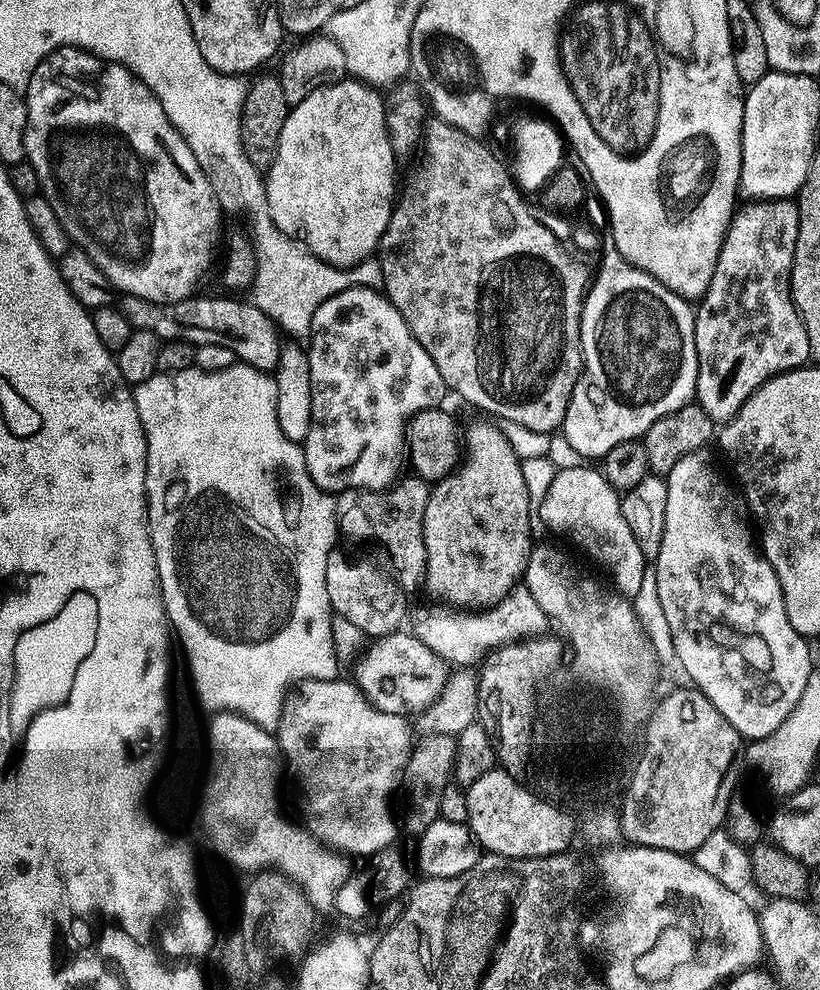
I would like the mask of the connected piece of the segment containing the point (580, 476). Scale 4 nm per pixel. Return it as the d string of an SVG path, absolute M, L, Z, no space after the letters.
M587 466L562 469L555 473L538 513L544 528L576 540L576 544L588 556L593 556L612 575L611 583L621 595L633 598L641 589L646 561L638 541L622 518L622 496L604 477L603 471L594 472Z

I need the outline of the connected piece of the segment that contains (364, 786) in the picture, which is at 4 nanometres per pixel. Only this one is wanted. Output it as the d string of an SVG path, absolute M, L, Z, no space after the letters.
M343 678L334 680L301 680L285 695L280 710L280 720L274 729L277 744L286 768L296 775L304 791L304 812L348 812L344 804L336 800L387 800L393 803L396 787L401 787L404 767L408 765L408 754L414 747L414 740L408 734L410 724L405 717L386 714L373 707L355 683L348 684Z

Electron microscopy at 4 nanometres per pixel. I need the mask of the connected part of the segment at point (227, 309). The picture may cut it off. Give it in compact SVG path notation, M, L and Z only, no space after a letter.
M193 294L186 300L173 304L150 302L146 298L125 295L118 307L135 330L150 330L161 342L181 340L197 346L213 344L234 350L237 361L257 368L260 372L271 373L280 360L280 332L276 324L267 316L263 307L247 299L227 300L224 296L200 296Z

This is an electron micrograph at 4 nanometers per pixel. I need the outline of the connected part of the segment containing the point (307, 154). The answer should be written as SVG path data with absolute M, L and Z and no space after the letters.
M357 78L335 80L333 84L323 84L318 90L306 94L302 102L291 105L286 126L282 126L282 138L278 138L278 154L271 168L266 172L268 189L268 205L272 221L292 240L298 240L309 248L320 260L334 265L336 268L350 268L354 264L367 260L379 249L380 239L392 217L393 207L398 199L398 180L396 184L396 160L398 154L392 148L392 140L388 136L388 114L386 103L379 91Z

